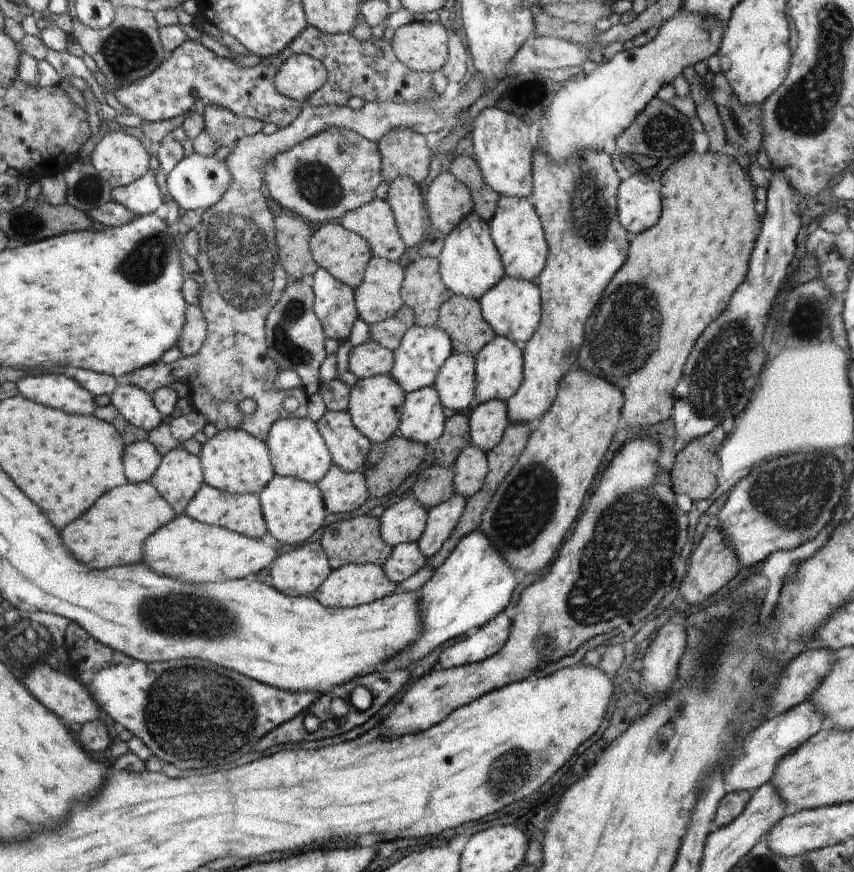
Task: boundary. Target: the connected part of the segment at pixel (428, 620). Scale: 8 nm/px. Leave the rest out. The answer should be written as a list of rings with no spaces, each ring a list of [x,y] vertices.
[[[479,529],[464,536],[450,556],[433,572],[431,578],[418,590],[419,612],[422,612],[424,620],[420,640],[416,640],[416,644],[404,652],[398,652],[384,667],[404,667],[418,662],[446,640],[483,627],[510,604],[514,588],[522,578],[520,572],[508,566],[504,556],[496,552],[496,548],[488,542],[488,536],[484,536],[484,532]]]

